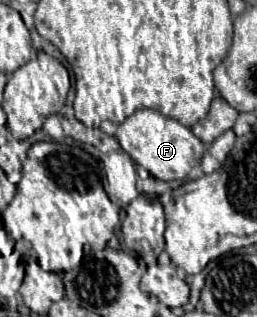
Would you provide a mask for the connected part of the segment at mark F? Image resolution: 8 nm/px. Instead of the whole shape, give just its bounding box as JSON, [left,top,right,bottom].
[116,109,204,181]

